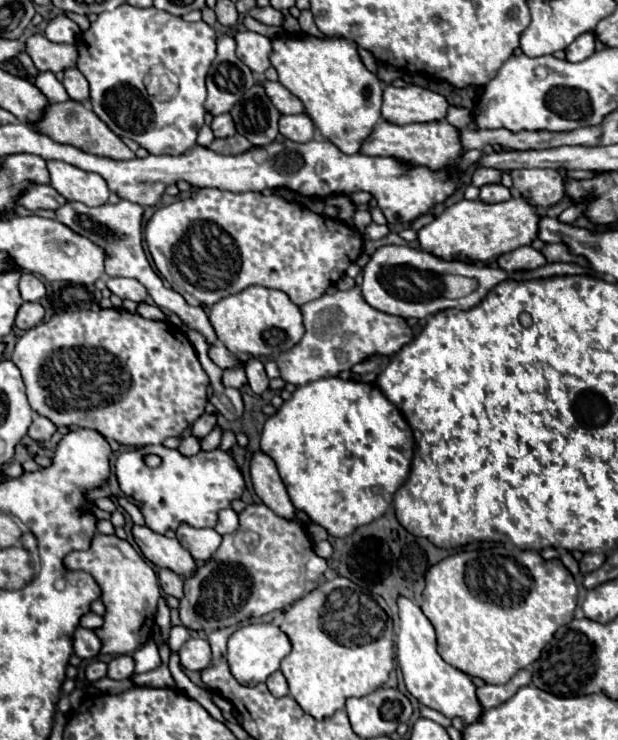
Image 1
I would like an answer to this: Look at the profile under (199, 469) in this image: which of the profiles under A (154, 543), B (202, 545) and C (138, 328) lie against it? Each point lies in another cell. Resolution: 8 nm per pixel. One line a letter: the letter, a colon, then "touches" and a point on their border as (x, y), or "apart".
A: touches (154, 530)
B: touches (193, 526)
C: touches (142, 446)

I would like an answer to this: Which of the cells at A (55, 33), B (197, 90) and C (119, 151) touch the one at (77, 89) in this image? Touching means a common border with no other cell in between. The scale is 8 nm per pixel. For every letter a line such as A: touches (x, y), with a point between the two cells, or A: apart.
A: apart
B: touches (86, 81)
C: touches (79, 100)

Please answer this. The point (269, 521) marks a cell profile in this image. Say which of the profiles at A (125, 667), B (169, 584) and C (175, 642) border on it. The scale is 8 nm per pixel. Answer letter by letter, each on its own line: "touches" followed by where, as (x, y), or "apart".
A: apart
B: touches (182, 588)
C: touches (186, 628)

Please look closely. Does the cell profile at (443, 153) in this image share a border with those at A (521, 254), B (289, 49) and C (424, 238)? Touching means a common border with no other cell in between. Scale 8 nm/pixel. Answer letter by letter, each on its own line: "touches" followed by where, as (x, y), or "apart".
A: apart
B: touches (368, 134)
C: apart

